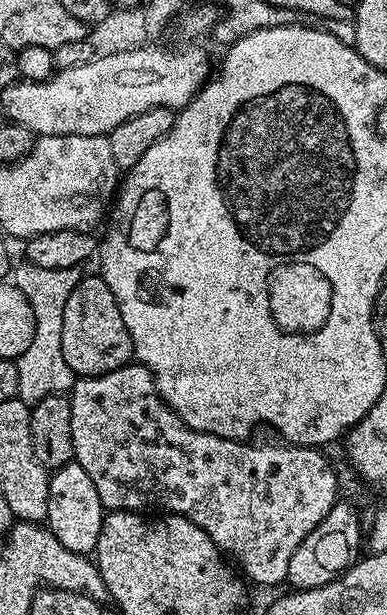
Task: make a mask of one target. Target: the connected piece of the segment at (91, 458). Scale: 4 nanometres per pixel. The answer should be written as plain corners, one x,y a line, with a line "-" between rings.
131,363
120,367
116,371
108,371
99,377
80,377
74,382
74,388
69,394
70,406
72,407
72,447
74,448
74,460
92,478
92,484
96,487
96,495
100,495
100,503
103,510
113,511
116,509
137,510
138,493
142,497
150,496
158,505
163,505
165,512
170,515
187,517
196,527
200,527
218,544
218,548
223,554
235,557
237,568
241,570
247,578
251,577
258,585
278,585
286,581
288,575
288,562
292,559
292,551
304,543
304,539
312,530
322,522
333,510
338,497
338,477
334,474
334,469
330,466
330,461
325,457
325,452
314,447
305,445
288,445
277,443
278,445
250,445
249,440
233,441
224,439
220,435
212,435
204,431
196,431
188,427
167,407
165,401
158,396
158,388
154,382
154,377
143,365

